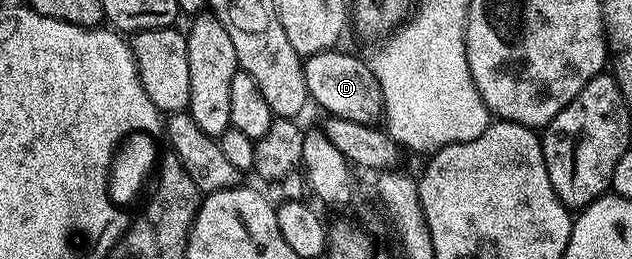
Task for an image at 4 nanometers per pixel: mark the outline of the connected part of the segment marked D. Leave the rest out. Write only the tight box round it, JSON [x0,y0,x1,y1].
[303,49,384,125]

